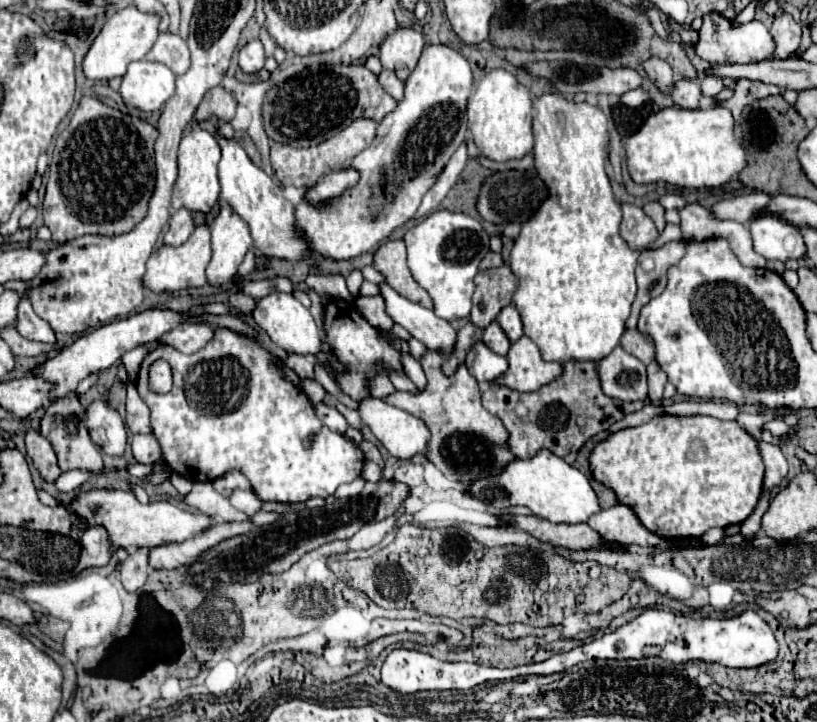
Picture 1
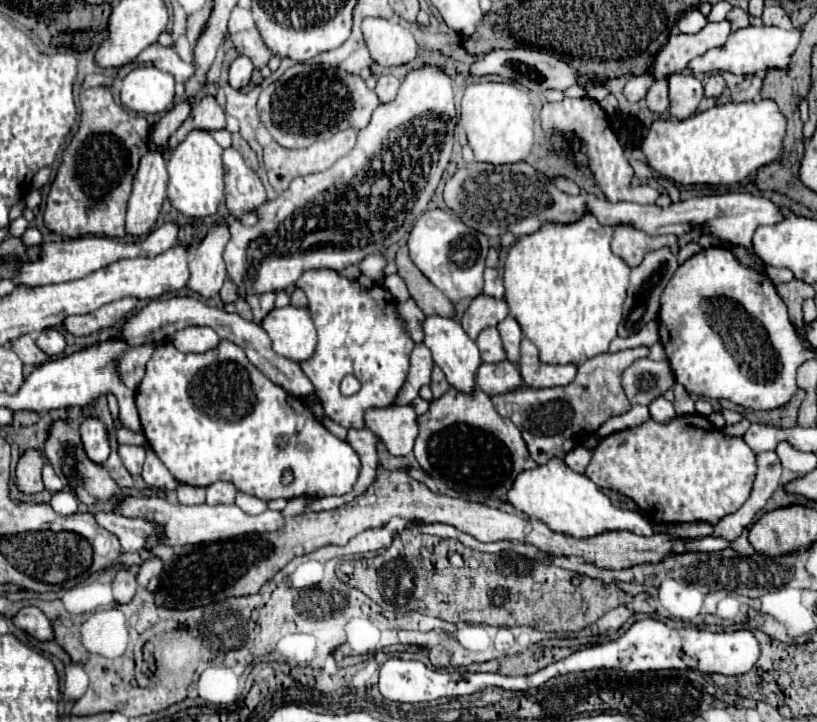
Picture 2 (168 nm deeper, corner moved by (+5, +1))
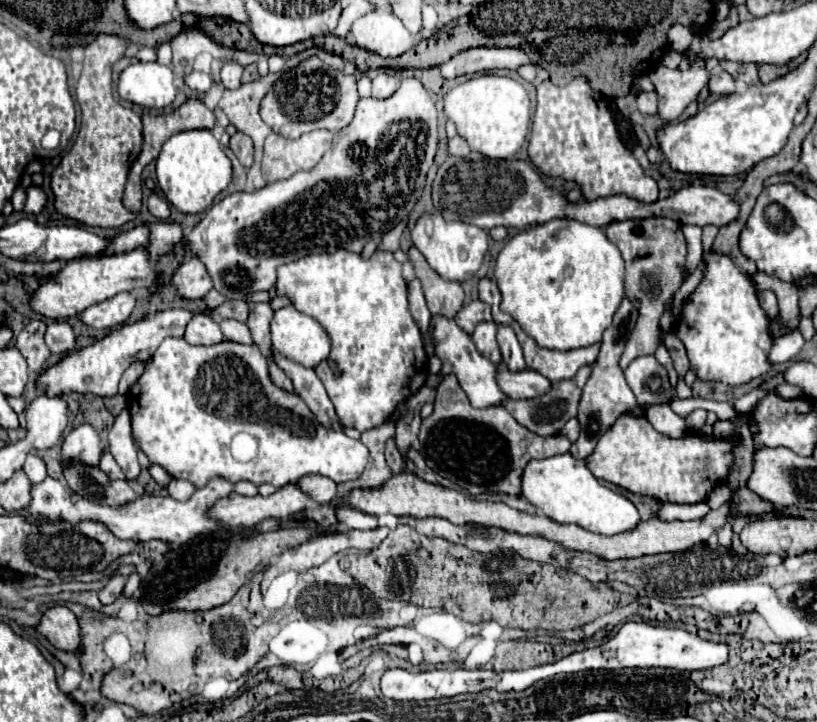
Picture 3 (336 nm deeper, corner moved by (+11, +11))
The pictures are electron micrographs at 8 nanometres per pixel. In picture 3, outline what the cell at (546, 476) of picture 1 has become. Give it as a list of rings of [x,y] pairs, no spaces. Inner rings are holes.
[[[570,453],[542,461],[530,461],[522,477],[522,497],[538,507],[556,523],[576,523],[586,531],[600,535],[616,535],[632,531],[640,523],[636,505],[620,493],[602,485],[586,465],[586,459],[576,459]]]

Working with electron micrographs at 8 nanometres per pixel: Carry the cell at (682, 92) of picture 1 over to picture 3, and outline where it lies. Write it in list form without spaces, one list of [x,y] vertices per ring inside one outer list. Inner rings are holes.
[[[694,57],[690,69],[678,71],[658,65],[650,73],[650,81],[656,85],[658,93],[658,115],[670,123],[698,97],[700,89],[706,85],[710,73],[706,71],[706,59]]]

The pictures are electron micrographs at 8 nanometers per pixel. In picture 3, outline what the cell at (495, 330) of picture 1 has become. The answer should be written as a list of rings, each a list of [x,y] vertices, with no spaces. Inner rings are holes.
[[[480,323],[474,333],[472,333],[472,341],[478,349],[478,353],[486,359],[490,359],[492,363],[500,363],[502,357],[500,357],[500,349],[498,349],[498,343],[496,343],[496,323]]]

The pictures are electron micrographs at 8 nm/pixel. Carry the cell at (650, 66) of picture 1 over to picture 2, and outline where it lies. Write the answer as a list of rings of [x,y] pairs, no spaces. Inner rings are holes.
[[[660,77],[660,79],[654,79],[652,89],[646,93],[646,103],[656,113],[664,113],[668,109],[668,91],[662,91],[666,87],[668,87],[668,79]]]

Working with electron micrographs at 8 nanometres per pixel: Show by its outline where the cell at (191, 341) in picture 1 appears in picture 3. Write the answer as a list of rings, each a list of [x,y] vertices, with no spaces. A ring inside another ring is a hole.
[[[198,313],[188,323],[184,339],[192,345],[216,345],[224,341],[224,333],[220,329],[220,323],[214,317]]]

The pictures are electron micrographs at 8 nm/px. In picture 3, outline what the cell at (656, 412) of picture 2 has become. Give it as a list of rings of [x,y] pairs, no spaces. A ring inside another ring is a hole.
[[[652,405],[646,409],[646,419],[652,423],[652,427],[670,437],[670,439],[680,439],[686,437],[688,429],[686,423],[680,415],[676,415],[668,405]]]

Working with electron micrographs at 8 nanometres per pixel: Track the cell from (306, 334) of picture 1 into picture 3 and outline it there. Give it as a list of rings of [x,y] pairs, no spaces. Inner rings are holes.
[[[292,305],[282,307],[272,319],[272,345],[274,349],[308,369],[330,357],[330,339],[326,329],[312,317],[296,311]]]

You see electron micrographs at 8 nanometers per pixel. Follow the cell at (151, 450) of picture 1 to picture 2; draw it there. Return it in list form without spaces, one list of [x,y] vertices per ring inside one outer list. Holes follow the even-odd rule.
[[[120,445],[118,455],[124,463],[124,467],[130,471],[130,475],[140,475],[144,455],[146,455],[146,445]]]

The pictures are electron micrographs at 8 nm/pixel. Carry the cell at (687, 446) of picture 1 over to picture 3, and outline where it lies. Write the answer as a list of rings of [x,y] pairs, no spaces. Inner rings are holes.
[[[626,413],[604,433],[604,437],[600,437],[594,453],[586,461],[598,479],[632,493],[648,495],[662,503],[700,503],[706,501],[706,495],[714,485],[724,481],[730,473],[732,441],[706,441],[696,433],[688,433],[684,439],[670,439],[656,433],[646,417]]]

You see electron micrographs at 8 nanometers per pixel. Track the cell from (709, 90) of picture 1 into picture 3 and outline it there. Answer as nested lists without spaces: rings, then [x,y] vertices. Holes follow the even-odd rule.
[[[718,71],[718,73],[712,73],[710,81],[708,81],[708,87],[710,87],[710,93],[712,95],[730,95],[734,93],[734,77],[726,71]]]

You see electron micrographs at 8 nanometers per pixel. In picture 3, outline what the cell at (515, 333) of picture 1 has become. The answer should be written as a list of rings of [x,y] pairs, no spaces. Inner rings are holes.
[[[506,325],[498,327],[498,345],[502,351],[502,361],[506,363],[508,371],[518,373],[518,371],[528,369],[526,361],[522,357],[522,347],[520,347],[520,343],[510,327],[506,327]]]

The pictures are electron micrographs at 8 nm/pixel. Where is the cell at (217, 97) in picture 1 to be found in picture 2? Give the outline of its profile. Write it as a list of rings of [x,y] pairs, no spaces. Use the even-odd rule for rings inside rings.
[[[206,95],[206,97],[202,97],[200,103],[194,105],[192,117],[186,119],[186,123],[182,123],[182,127],[178,127],[178,131],[170,137],[168,149],[174,149],[194,129],[218,131],[218,129],[224,129],[224,127],[226,127],[226,113],[224,113],[224,109],[218,105],[216,97]]]

